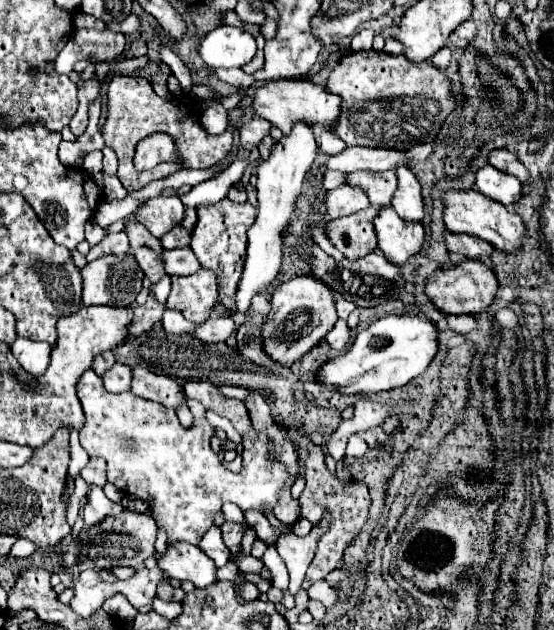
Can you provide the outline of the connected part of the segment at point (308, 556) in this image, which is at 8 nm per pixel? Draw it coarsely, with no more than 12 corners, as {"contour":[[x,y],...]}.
{"contour":[[326,511],[306,537],[278,537],[276,551],[296,595],[332,515]]}

